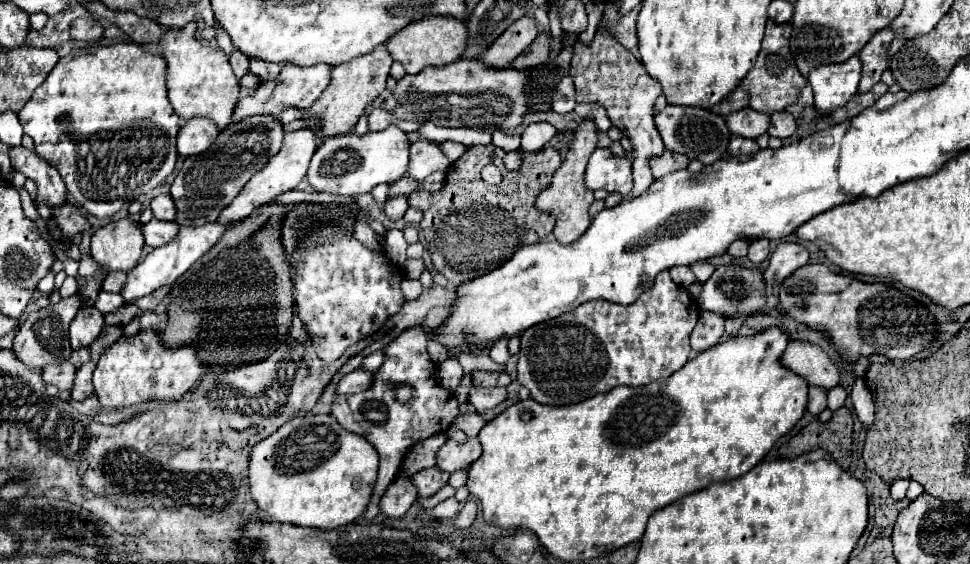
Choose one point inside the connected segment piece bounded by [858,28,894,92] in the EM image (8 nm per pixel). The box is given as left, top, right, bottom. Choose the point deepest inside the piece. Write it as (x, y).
(874, 56)

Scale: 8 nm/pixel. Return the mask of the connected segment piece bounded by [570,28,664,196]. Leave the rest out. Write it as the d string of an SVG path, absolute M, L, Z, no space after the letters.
M598 28L590 44L582 44L576 40L574 56L570 62L570 76L576 86L576 102L602 104L612 124L632 140L634 144L632 196L640 196L654 182L654 176L648 168L648 160L664 150L660 132L656 132L656 124L654 124L654 112L656 112L654 102L662 94L662 86L652 76L648 76L642 62L632 52L628 52L608 28Z

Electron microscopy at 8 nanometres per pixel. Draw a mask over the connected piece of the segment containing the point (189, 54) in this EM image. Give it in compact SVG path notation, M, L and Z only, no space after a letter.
M190 22L178 32L166 32L160 46L168 62L168 98L182 120L208 118L216 122L218 128L226 128L232 122L240 84L228 64L228 56L220 48L208 48L208 44L198 40L200 38L196 34L196 22Z

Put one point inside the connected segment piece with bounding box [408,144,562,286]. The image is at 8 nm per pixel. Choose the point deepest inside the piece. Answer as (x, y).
(470, 227)

